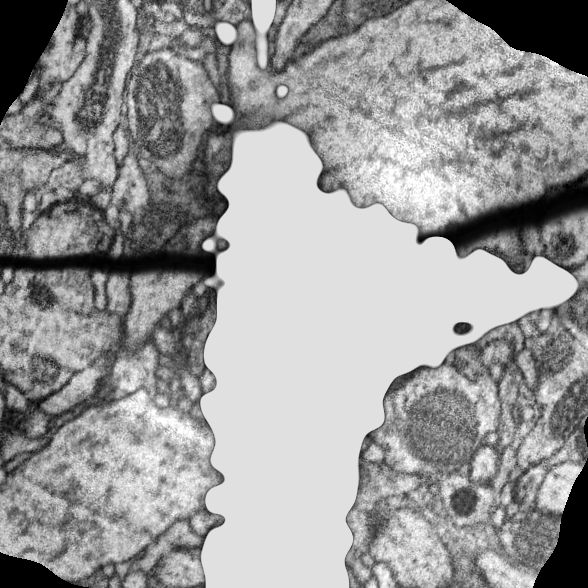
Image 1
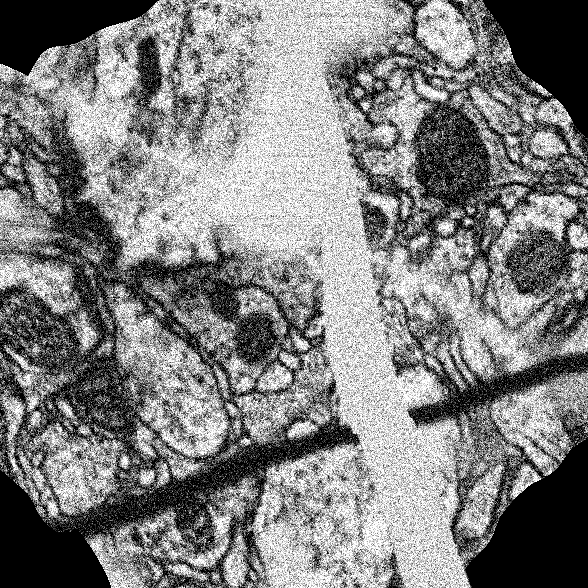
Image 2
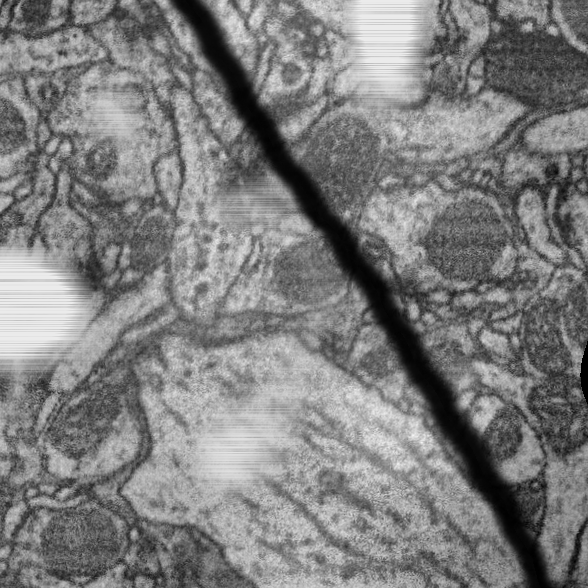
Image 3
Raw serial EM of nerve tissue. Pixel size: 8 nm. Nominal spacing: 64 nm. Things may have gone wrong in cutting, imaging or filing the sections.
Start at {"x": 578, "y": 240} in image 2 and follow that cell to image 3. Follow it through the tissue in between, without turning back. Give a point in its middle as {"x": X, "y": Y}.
{"x": 530, "y": 204}

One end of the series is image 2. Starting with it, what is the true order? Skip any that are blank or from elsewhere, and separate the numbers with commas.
2, 1, 3

